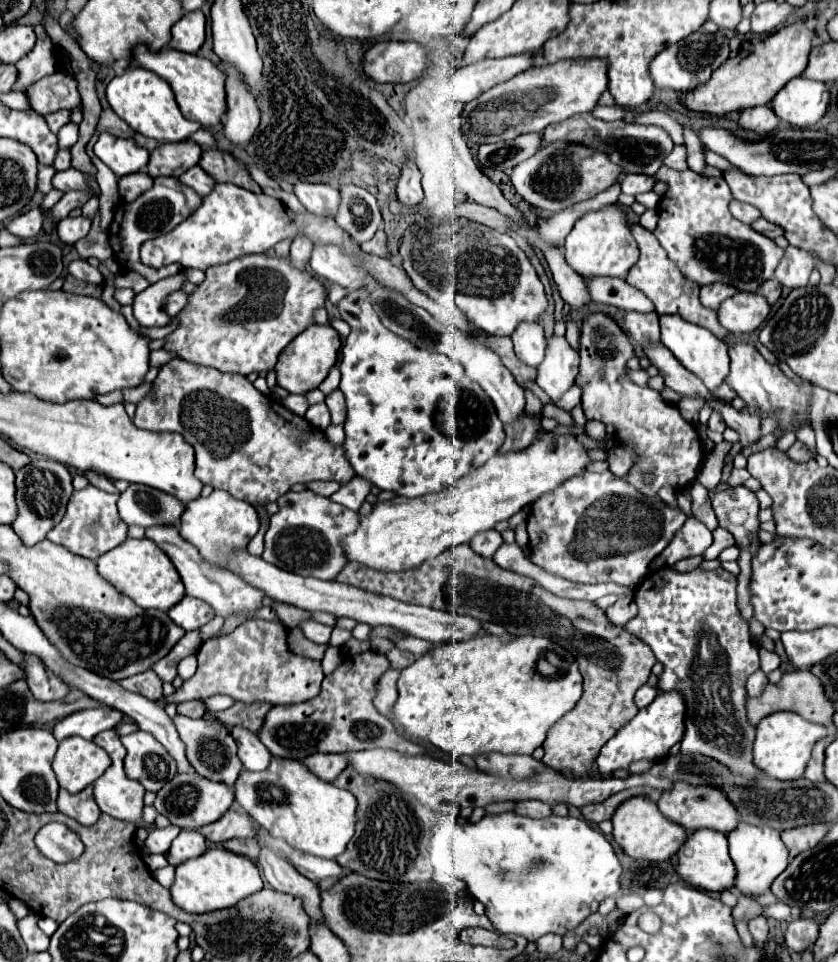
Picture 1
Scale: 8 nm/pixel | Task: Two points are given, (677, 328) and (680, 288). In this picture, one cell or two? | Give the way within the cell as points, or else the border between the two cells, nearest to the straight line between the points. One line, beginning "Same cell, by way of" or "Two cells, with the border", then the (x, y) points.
Two cells, with the border (659, 316), (681, 316), (692, 324), (707, 328), (716, 338), (724, 341)

